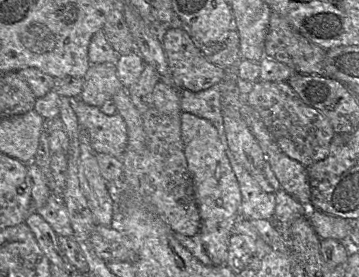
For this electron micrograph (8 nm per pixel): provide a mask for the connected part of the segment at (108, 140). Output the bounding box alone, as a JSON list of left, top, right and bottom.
[71,97,128,159]

